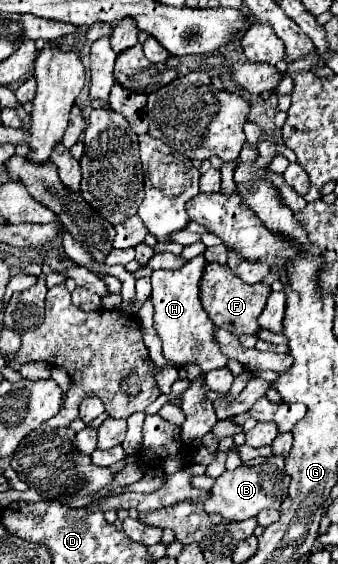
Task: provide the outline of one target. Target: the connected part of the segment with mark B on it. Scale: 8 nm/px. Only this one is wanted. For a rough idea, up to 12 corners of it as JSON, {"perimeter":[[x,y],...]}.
{"perimeter":[[282,457],[224,471],[204,503],[228,521],[280,509]]}

